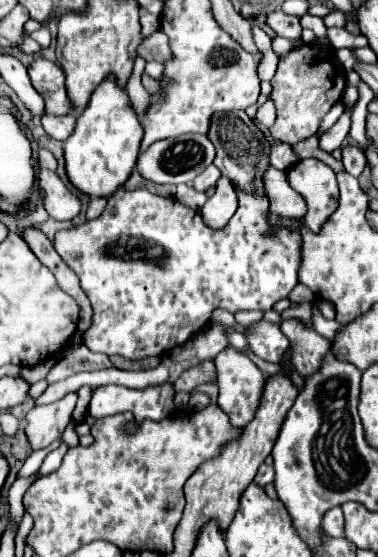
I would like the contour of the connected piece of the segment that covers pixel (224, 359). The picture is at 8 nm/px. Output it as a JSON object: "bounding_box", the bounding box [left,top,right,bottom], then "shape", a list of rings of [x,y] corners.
{"bounding_box":[214,347,266,427],"shape":[[[232,347],[218,353],[214,363],[216,363],[216,369],[218,369],[218,381],[216,383],[218,383],[218,389],[220,389],[218,405],[230,417],[230,423],[234,427],[246,427],[256,415],[256,409],[260,405],[260,397],[262,397],[262,391],[264,391],[266,377],[262,375],[262,371],[246,355],[238,353]]]}

